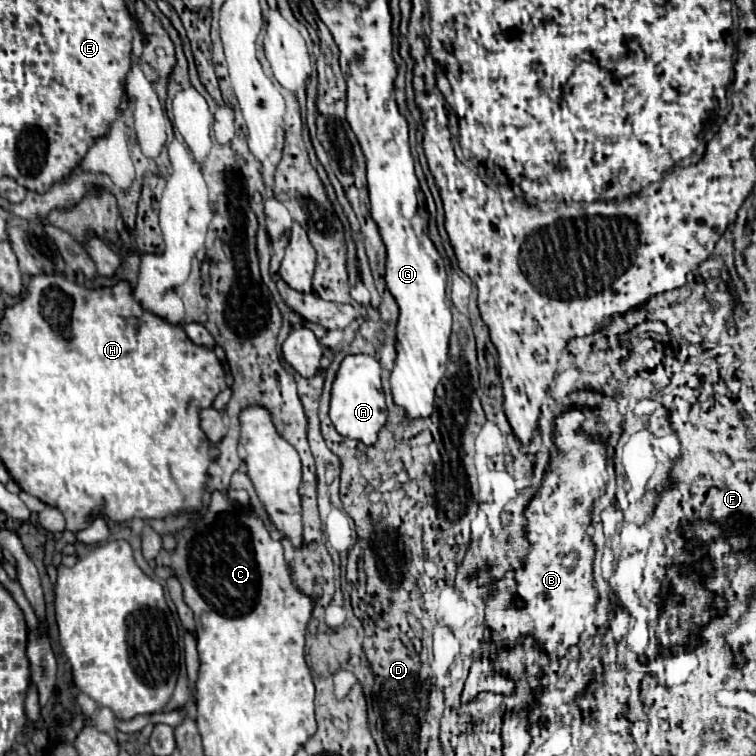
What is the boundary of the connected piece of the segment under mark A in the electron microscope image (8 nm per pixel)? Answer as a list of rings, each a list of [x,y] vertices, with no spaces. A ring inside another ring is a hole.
[[[347,355],[341,361],[341,367],[335,375],[331,389],[331,421],[335,429],[349,439],[363,441],[365,445],[373,445],[377,441],[379,429],[387,421],[385,395],[381,389],[381,367],[371,355]]]

